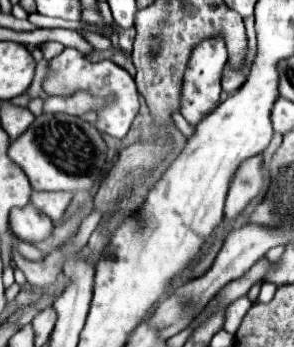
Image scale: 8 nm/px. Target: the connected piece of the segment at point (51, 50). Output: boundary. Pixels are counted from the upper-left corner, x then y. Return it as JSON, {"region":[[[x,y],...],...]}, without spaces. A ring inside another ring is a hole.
{"region":[[[47,42],[47,44],[41,46],[41,52],[43,52],[43,58],[45,58],[45,60],[51,60],[51,58],[55,58],[57,54],[61,54],[63,48],[65,48],[65,46],[59,44],[59,42]]]}

